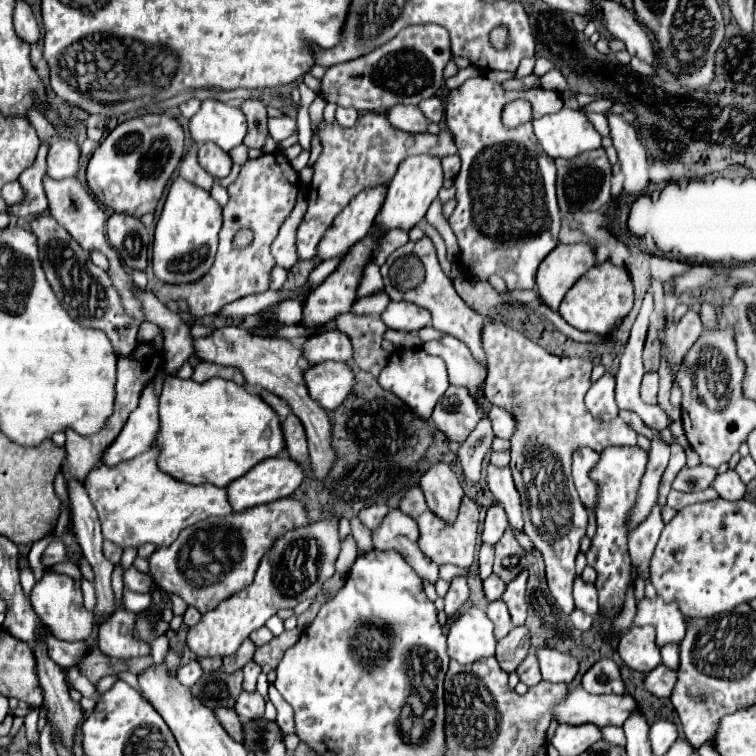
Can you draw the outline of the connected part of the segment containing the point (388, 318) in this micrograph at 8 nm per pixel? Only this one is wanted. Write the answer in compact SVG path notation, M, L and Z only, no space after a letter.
M390 302L386 310L382 312L382 322L392 330L404 330L404 332L416 332L424 326L428 326L432 320L430 312L426 308L420 308L412 302Z

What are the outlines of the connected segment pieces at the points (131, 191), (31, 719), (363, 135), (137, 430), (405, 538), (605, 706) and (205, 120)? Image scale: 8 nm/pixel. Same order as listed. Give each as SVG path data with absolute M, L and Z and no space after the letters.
M144 114L118 124L88 162L86 180L92 194L112 208L142 218L156 210L162 192L184 158L184 130L166 114Z
M30 706L30 713L25 716L24 722L26 722L26 734L28 734L28 740L30 742L36 742L38 740L38 710L41 706Z
M378 112L360 114L352 128L340 128L336 122L334 124L322 122L318 128L318 136L322 140L322 154L314 164L308 210L296 232L298 260L310 260L316 256L316 244L320 242L320 236L324 236L332 220L356 194L368 188L388 186L388 182L392 180L392 172L396 172L400 160L414 154L430 154L440 158L448 154L456 154L454 136L448 128L440 130L438 134L428 134L428 132L410 134L392 128L386 116Z
M150 382L142 394L138 408L130 414L124 432L116 438L116 444L104 452L104 464L116 466L124 460L132 460L134 456L150 450L156 442L156 434L160 432L160 414L158 414L158 394L154 390L154 382Z
M398 508L388 512L380 528L372 532L372 540L376 550L396 550L408 564L412 564L420 578L430 580L432 584L438 580L438 564L432 564L432 560L428 560L418 548L416 522Z
M580 686L568 692L566 700L558 704L552 714L560 720L560 724L586 724L592 722L600 728L604 726L622 726L626 718L638 710L640 704L630 694L602 694L594 696L584 692Z
M204 100L200 110L190 118L190 134L196 144L214 142L224 152L242 144L246 136L246 116L240 108L216 100Z

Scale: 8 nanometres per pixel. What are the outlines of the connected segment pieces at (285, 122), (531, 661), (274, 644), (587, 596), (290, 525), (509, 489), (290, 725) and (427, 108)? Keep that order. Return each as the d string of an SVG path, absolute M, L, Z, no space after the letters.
M288 116L268 119L268 131L274 138L275 142L280 142L288 136L297 133L297 122Z
M528 654L526 660L516 668L516 674L518 674L520 682L524 682L526 686L538 684L538 682L542 680L542 676L540 676L540 668L538 668L538 664L536 664L536 656Z
M294 628L294 630L284 630L280 636L276 636L274 640L270 640L270 644L264 644L264 646L256 648L254 662L262 668L264 674L272 672L272 670L278 666L278 662L282 660L284 652L286 652L292 644L296 644L296 640L300 638L300 634L302 634L302 630L298 630L298 628Z
M576 576L572 596L574 604L576 604L582 612L588 612L590 616L596 616L596 614L598 614L598 596L596 596L594 584L586 584L580 576Z
M282 498L270 504L246 508L242 512L206 518L184 528L172 546L158 548L150 554L150 576L156 586L178 594L188 606L194 606L200 614L206 614L252 584L262 556L280 536L308 524L312 524L308 508L294 498Z
M488 466L488 488L498 498L498 502L504 506L508 520L514 528L522 528L522 508L520 508L520 496L514 486L512 474L508 468L496 468Z
M270 684L270 690L268 690L268 698L270 698L270 702L276 706L276 710L278 710L278 718L276 718L278 726L280 726L286 734L292 734L292 732L294 732L294 720L292 720L294 712L292 712L292 706L286 704L286 700L280 696L280 692L278 692L272 684Z
M432 96L428 100L422 100L418 104L418 108L422 110L422 114L430 120L430 122L440 122L442 120L442 114L444 114L444 104L438 96Z

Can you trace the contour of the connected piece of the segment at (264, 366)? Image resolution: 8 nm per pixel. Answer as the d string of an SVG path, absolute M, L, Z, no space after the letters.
M222 326L204 338L194 338L194 356L202 362L238 368L246 384L268 390L284 398L306 428L310 460L312 460L310 462L312 480L322 482L328 478L336 462L336 450L332 448L332 422L328 420L328 412L308 394L306 382L304 382L304 370L298 366L298 360L300 360L298 346L294 346L288 338L260 338L260 336L250 336L242 326Z

